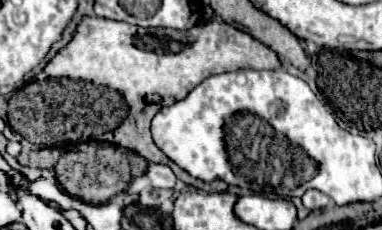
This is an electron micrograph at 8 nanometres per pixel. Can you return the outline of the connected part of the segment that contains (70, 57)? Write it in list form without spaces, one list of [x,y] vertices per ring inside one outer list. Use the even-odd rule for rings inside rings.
[[[84,16],[76,26],[76,32],[68,46],[58,50],[58,54],[44,66],[44,70],[37,74],[35,79],[68,76],[118,90],[130,108],[130,116],[126,116],[126,120],[114,130],[114,144],[140,154],[148,162],[168,164],[176,178],[188,186],[208,192],[226,192],[226,182],[212,182],[206,186],[202,180],[192,178],[186,170],[182,170],[168,156],[164,156],[164,152],[152,142],[150,120],[160,108],[160,98],[162,106],[174,104],[174,100],[182,100],[182,96],[186,96],[186,92],[190,92],[190,88],[194,88],[194,84],[200,84],[206,76],[240,68],[272,70],[278,66],[280,62],[268,46],[260,44],[250,34],[236,30],[230,24],[208,22],[206,26],[192,26],[190,30],[152,28],[150,32],[148,28],[140,28],[128,22]],[[166,48],[172,48],[172,52],[166,52]]]

